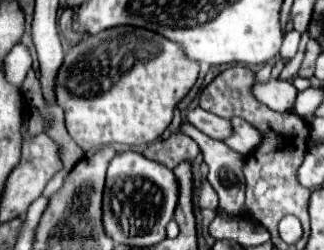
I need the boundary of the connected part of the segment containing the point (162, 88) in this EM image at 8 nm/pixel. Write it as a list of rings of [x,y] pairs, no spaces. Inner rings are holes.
[[[111,27],[97,35],[85,35],[77,45],[69,45],[55,77],[55,99],[65,111],[65,125],[73,141],[83,149],[125,143],[149,145],[157,141],[173,119],[175,105],[191,91],[199,77],[199,63],[189,59],[183,47],[155,31],[143,27]]]

